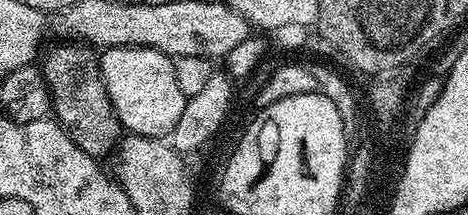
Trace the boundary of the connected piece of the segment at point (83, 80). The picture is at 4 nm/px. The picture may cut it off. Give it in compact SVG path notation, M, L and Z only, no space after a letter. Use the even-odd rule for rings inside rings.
M58 43L45 50L40 68L46 86L50 92L50 104L53 116L62 130L69 135L72 143L80 147L89 157L109 158L118 148L118 142L124 136L124 130L112 107L112 99L102 82L100 57L93 48L81 43ZM43 60L43 61L42 61Z

